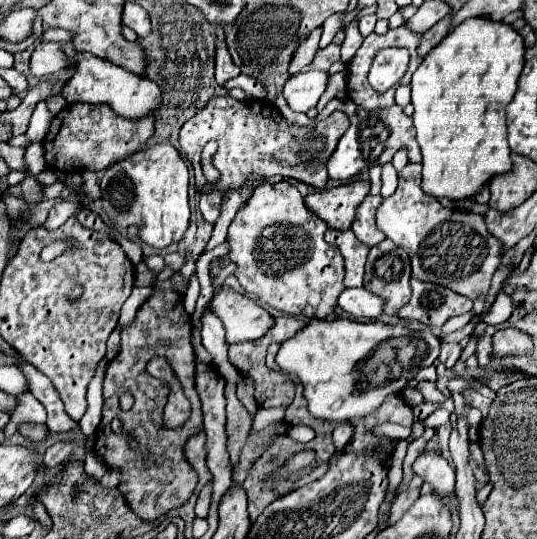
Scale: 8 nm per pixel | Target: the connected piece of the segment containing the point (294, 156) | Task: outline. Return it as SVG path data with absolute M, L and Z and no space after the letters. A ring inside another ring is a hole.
M213 96L207 106L187 120L179 134L179 144L195 170L195 184L199 192L221 190L241 186L247 180L247 174L283 174L283 178L293 178L313 188L325 188L327 160L335 150L335 144L349 128L349 116L345 112L333 112L327 120L321 120L313 126L295 126L289 124L281 112L265 100L235 100L231 96ZM215 140L221 154L221 184L209 184L201 172L201 150L203 146Z

